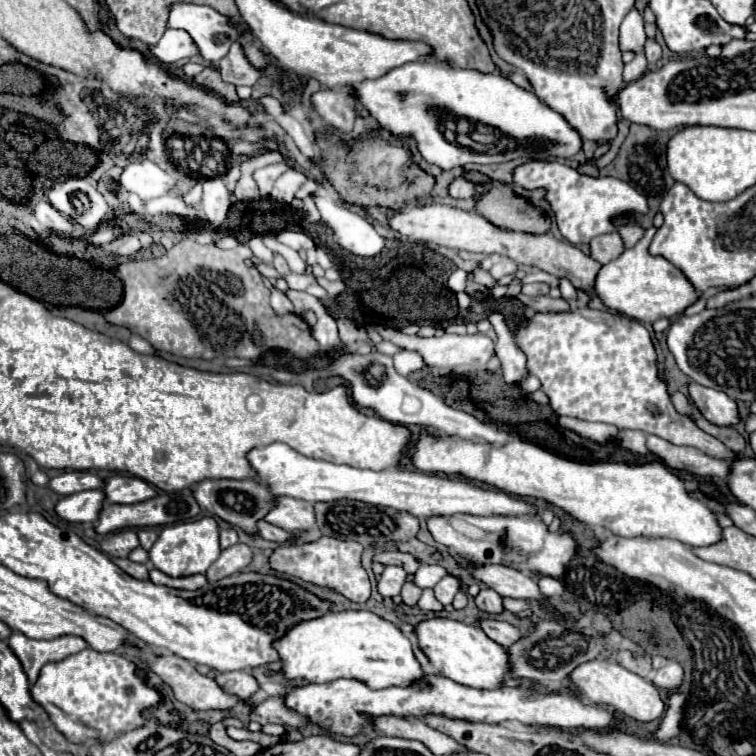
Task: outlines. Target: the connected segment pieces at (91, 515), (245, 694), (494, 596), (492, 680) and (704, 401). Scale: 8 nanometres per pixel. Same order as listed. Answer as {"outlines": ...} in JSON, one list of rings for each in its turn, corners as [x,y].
{"outlines":[[[[85,490],[63,496],[55,510],[67,522],[95,522],[99,518],[103,500],[103,490]]],[[[221,672],[215,676],[217,684],[225,690],[231,692],[239,698],[249,698],[253,696],[253,692],[259,690],[259,684],[255,680],[255,676],[251,672]]],[[[487,586],[481,588],[481,592],[475,598],[475,602],[477,602],[477,608],[481,612],[487,612],[487,614],[501,614],[505,610],[503,608],[503,598],[495,590],[491,590]]],[[[433,618],[425,620],[415,628],[421,650],[427,654],[431,664],[449,680],[471,686],[471,688],[499,688],[499,682],[511,678],[509,654],[503,646],[493,642],[481,628],[469,626],[449,618]]],[[[697,382],[689,384],[689,400],[701,410],[701,414],[715,426],[735,426],[739,424],[737,402],[727,398],[719,390],[699,386]]]]}

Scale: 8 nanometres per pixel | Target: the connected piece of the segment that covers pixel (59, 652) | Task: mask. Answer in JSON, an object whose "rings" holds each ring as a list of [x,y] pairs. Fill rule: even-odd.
{"rings":[[[13,632],[9,638],[11,650],[23,664],[23,670],[29,678],[29,684],[35,684],[39,670],[49,662],[59,662],[71,654],[77,654],[87,648],[87,642],[79,636],[59,636],[53,640],[33,640],[21,632]]]}

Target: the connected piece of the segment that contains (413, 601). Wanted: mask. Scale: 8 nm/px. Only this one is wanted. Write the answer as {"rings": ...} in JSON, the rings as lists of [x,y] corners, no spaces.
{"rings":[[[411,576],[407,578],[403,590],[401,590],[401,598],[403,598],[403,604],[407,606],[417,606],[417,600],[421,596],[421,588],[417,588],[413,582],[411,582]]]}

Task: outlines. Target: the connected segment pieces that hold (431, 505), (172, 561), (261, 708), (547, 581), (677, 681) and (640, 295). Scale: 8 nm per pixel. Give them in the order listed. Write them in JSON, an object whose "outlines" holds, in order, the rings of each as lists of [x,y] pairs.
{"outlines":[[[[269,444],[249,452],[249,462],[257,470],[259,480],[265,482],[273,494],[291,496],[307,502],[331,502],[331,500],[361,500],[373,506],[389,506],[393,510],[409,512],[419,520],[431,516],[453,516],[453,514],[473,514],[473,516],[539,516],[539,508],[525,502],[523,498],[511,496],[503,490],[475,486],[467,480],[447,478],[437,474],[409,472],[409,470],[359,470],[345,464],[331,464],[323,460],[307,458],[287,444]]],[[[203,516],[193,522],[183,522],[183,524],[171,524],[165,526],[149,550],[149,560],[151,564],[165,572],[167,576],[179,578],[179,576],[191,576],[191,574],[203,574],[221,554],[219,548],[219,528],[217,522],[209,516]]],[[[267,698],[261,704],[253,704],[249,712],[249,720],[255,720],[259,724],[281,724],[281,726],[293,726],[303,728],[309,726],[311,720],[295,714],[295,710],[285,706],[285,698]]],[[[543,576],[543,578],[539,580],[539,586],[541,586],[541,592],[543,592],[545,596],[555,598],[555,596],[561,596],[561,594],[563,594],[563,584],[561,584],[559,580],[555,580],[555,578]]],[[[669,662],[667,666],[663,666],[661,670],[655,672],[653,676],[653,684],[665,692],[675,692],[681,688],[683,684],[683,670],[679,662]]],[[[655,228],[645,230],[645,236],[633,248],[627,248],[617,260],[605,264],[595,280],[595,292],[603,300],[603,304],[639,322],[675,318],[683,314],[683,310],[695,304],[699,298],[695,286],[687,280],[687,276],[677,266],[673,266],[663,256],[649,254],[649,244],[653,234]]]]}

